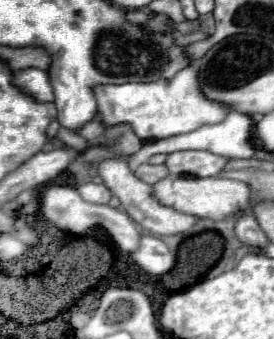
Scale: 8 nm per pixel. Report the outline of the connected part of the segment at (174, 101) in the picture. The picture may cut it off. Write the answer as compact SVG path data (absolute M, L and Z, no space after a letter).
M188 65L180 69L170 81L160 79L154 83L124 83L124 85L98 85L94 87L98 101L98 117L106 125L130 123L134 133L142 141L164 139L180 133L196 131L202 125L214 125L226 119L228 107L224 103L214 103L202 95L198 83L198 69Z

